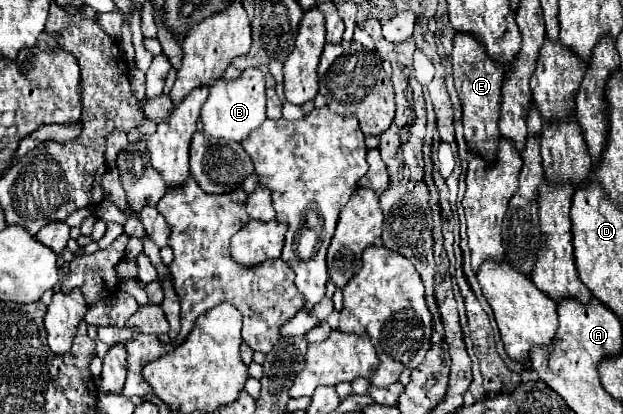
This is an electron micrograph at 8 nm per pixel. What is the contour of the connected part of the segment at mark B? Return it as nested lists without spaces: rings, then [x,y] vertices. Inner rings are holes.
[[[246,69],[242,71],[240,79],[236,81],[218,81],[218,85],[212,85],[210,95],[202,107],[200,115],[204,123],[204,133],[216,139],[226,141],[244,141],[254,129],[258,129],[266,121],[266,87],[264,87],[264,75],[260,69]]]

